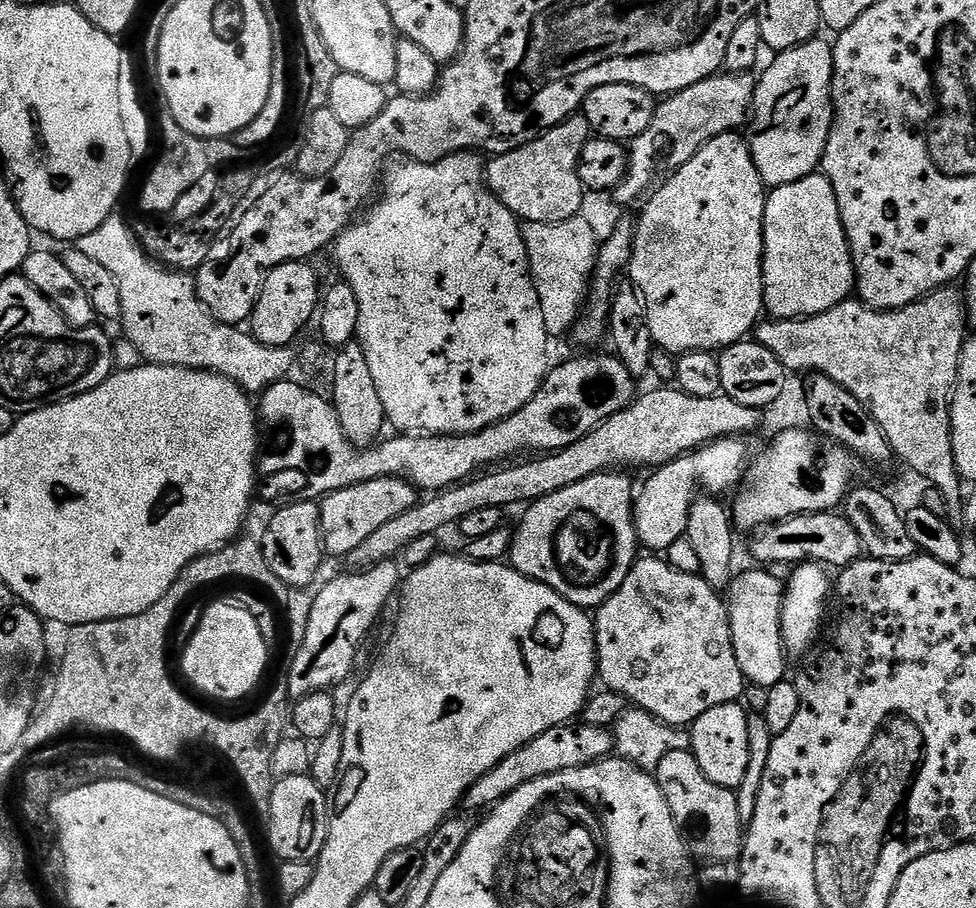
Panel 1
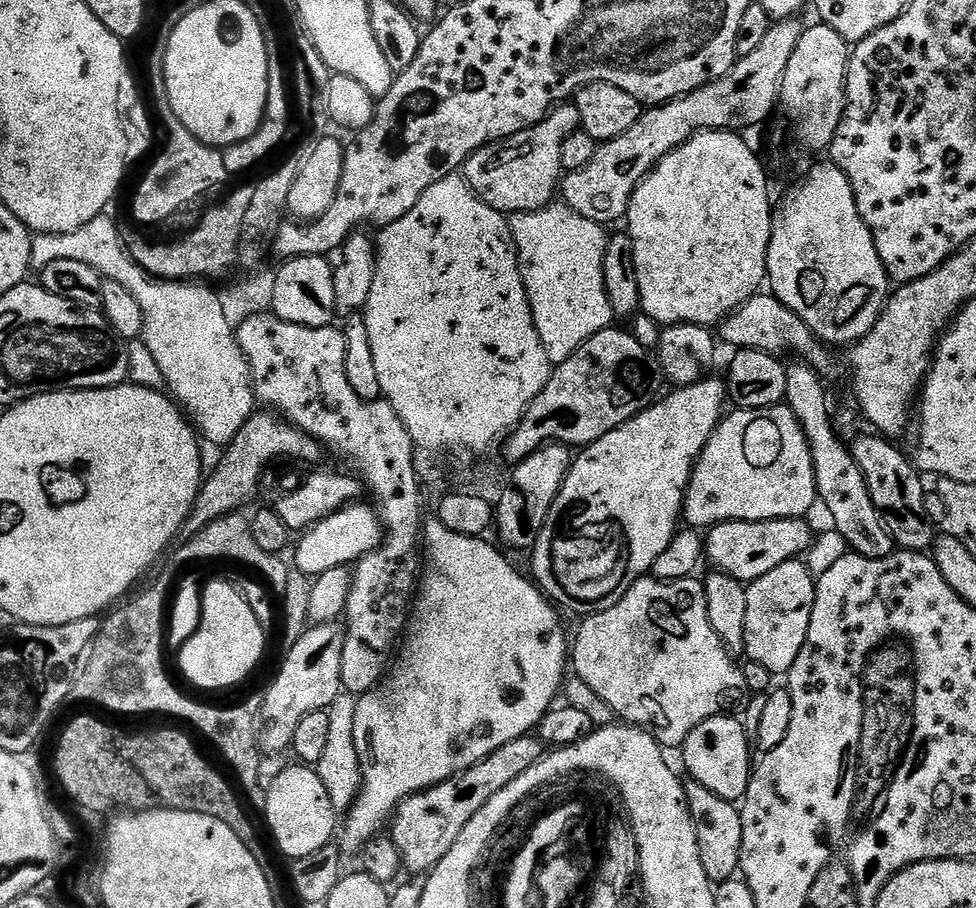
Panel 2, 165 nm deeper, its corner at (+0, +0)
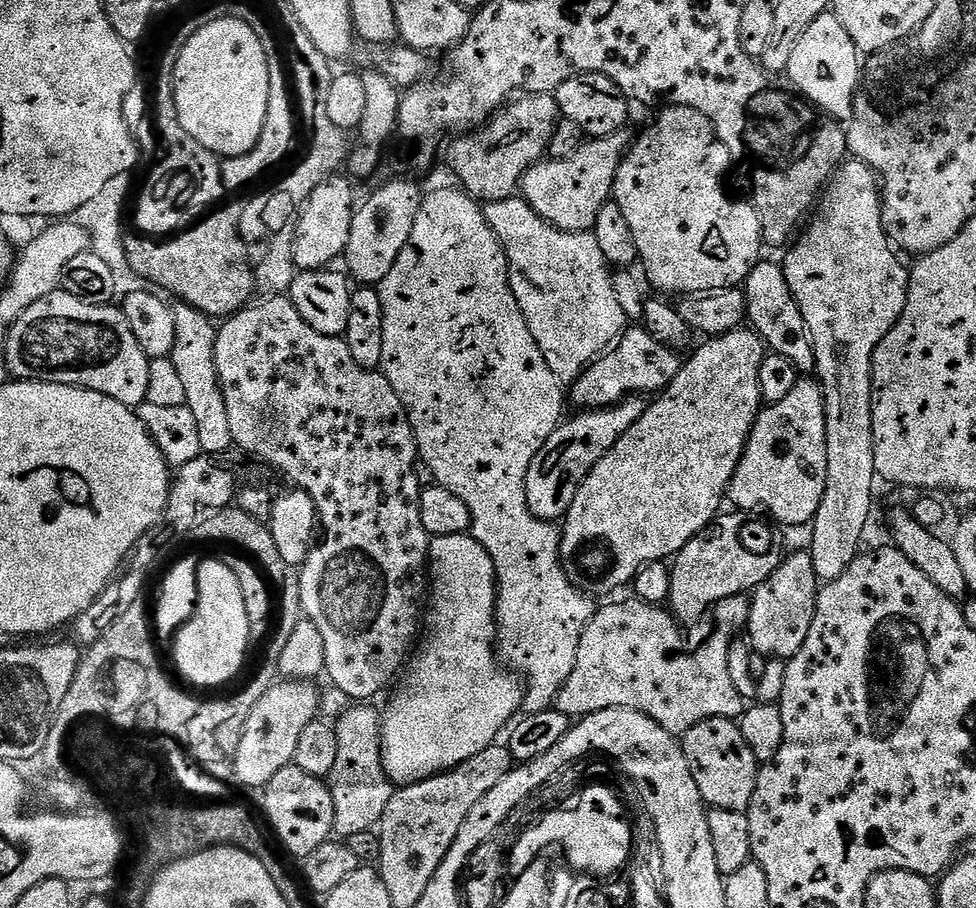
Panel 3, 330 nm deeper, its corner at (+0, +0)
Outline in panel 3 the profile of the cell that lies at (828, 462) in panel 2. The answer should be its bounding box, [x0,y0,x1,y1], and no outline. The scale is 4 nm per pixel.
[742,258,816,373]

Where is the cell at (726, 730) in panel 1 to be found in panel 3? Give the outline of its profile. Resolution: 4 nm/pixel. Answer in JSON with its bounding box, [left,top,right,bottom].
[682,716,758,813]

